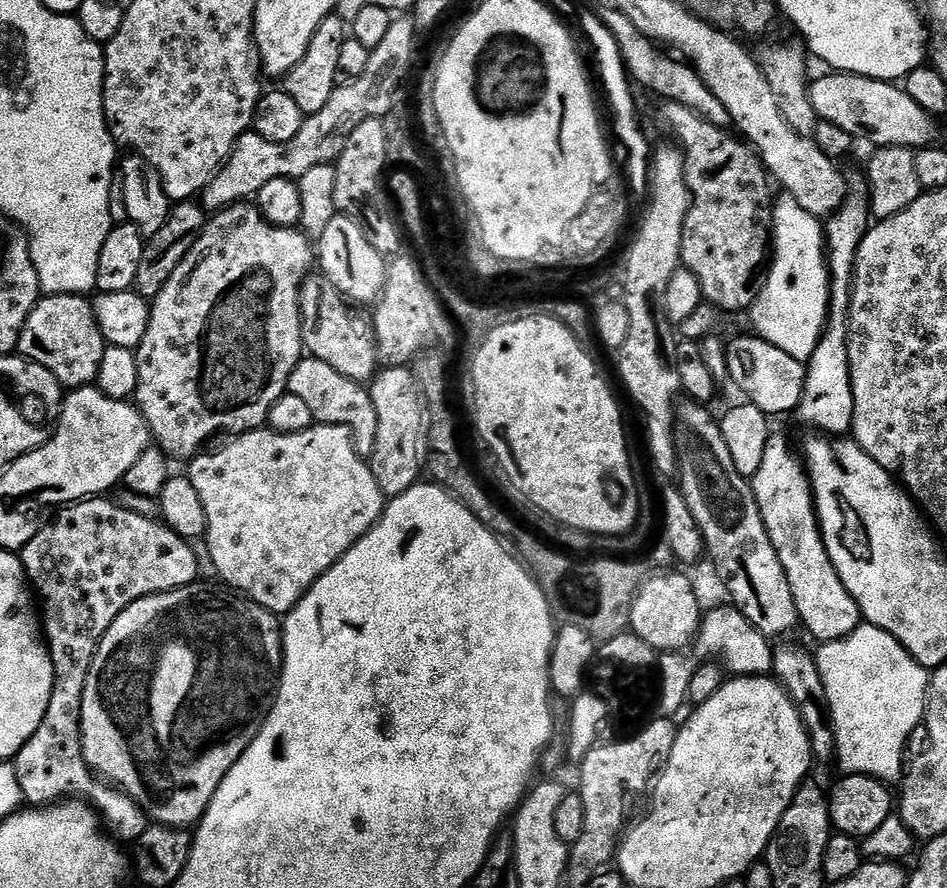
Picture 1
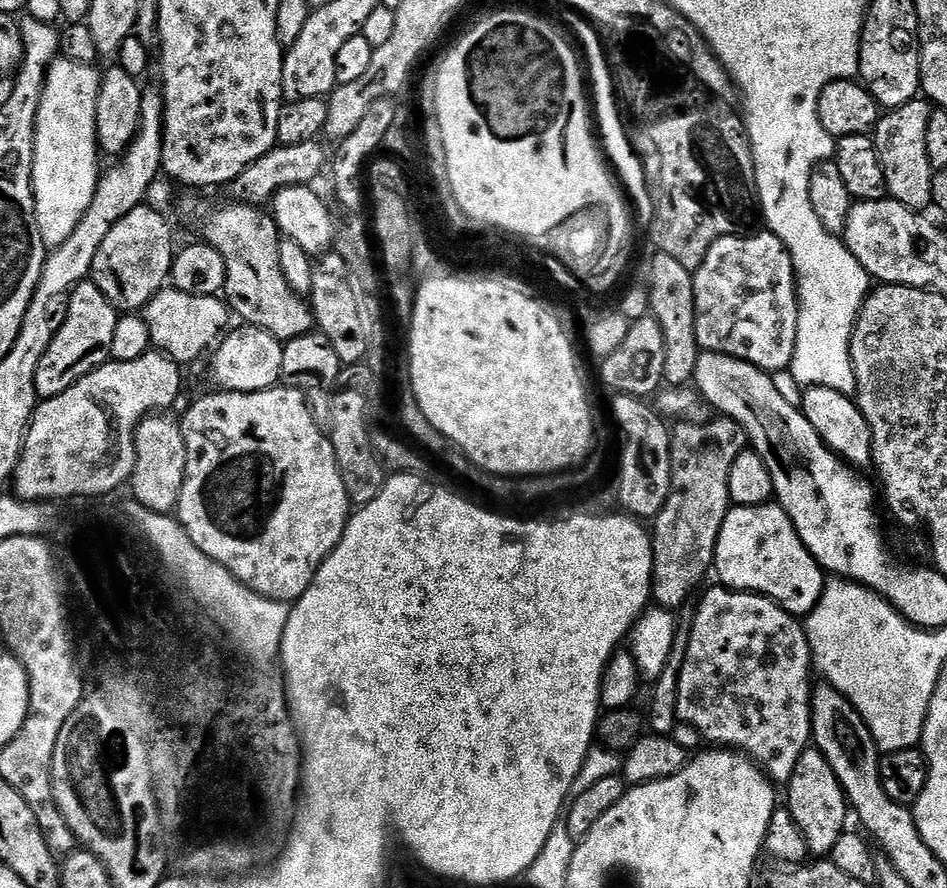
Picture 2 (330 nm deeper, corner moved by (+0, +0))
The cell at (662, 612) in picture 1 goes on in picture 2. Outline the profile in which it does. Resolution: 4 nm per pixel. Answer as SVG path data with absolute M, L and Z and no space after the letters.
M713 415L713 420L704 420L701 424L695 424L697 421L692 418L685 419L677 428L671 429L672 449L670 450L670 462L672 463L672 489L666 498L666 506L662 506L662 510L656 516L655 520L650 524L650 535L652 538L652 600L661 608L669 610L680 610L680 607L688 600L688 595L699 586L704 580L707 572L711 573L714 568L716 558L716 543L718 542L718 534L722 530L722 522L726 518L730 507L728 499L728 474L730 466L734 464L734 458L742 451L742 444L736 441L736 435L739 437L742 430L736 425L735 419L731 416Z

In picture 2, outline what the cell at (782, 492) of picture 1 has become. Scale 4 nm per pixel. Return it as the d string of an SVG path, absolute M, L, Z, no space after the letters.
M776 502L745 508L729 507L722 522L722 530L718 534L714 572L715 575L720 575L719 583L723 587L737 592L754 592L757 596L768 596L775 604L779 604L797 618L807 617L808 613L814 610L814 606L822 598L826 583L824 569L810 554L810 550L806 550L802 538L798 538L798 530L794 530L794 522Z

